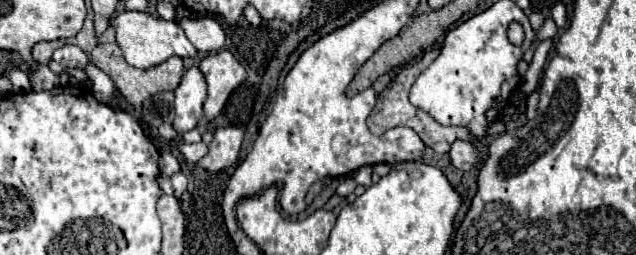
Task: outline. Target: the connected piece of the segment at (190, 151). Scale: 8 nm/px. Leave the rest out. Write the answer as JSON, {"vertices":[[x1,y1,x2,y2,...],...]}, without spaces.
{"vertices":[[180,138,176,144,178,144,178,150,182,152,182,156,184,156,188,162,198,162,198,160,208,152,208,146,206,146,204,142,188,144,188,142,184,142,184,140]]}

